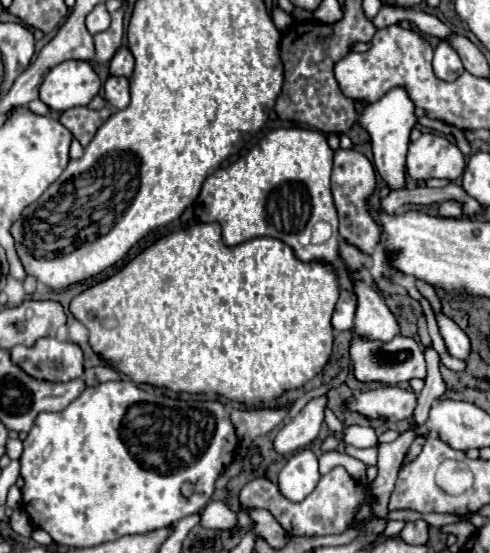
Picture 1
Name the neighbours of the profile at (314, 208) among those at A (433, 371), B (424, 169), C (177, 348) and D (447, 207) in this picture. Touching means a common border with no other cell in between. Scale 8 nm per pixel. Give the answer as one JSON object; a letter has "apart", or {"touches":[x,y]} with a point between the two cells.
{"A":"apart","B":"apart","C":{"touches":[285,244]},"D":"apart"}

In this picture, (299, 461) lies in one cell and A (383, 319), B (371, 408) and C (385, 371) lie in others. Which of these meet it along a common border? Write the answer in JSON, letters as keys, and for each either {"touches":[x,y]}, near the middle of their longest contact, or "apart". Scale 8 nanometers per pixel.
{"A":"apart","B":"apart","C":"apart"}

